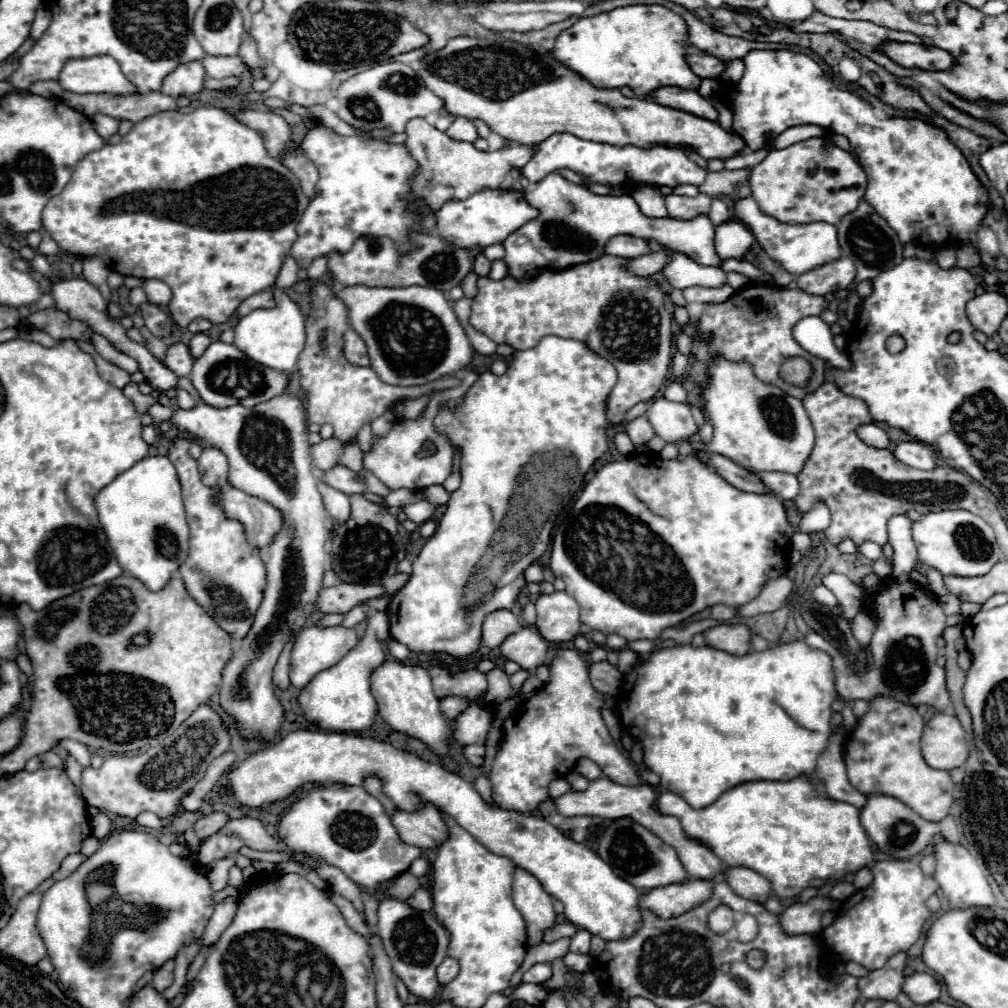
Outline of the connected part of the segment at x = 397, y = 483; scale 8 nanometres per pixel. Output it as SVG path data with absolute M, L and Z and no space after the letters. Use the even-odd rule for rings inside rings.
M468 371L466 377L462 379L462 383L454 389L446 389L446 391L440 391L440 393L434 393L430 397L430 403L424 411L424 415L416 421L398 421L392 431L386 435L386 437L374 437L374 443L372 443L372 451L370 453L364 453L364 469L372 471L378 479L382 479L390 489L414 489L414 491L422 491L426 487L432 487L432 485L440 485L448 479L448 475L452 473L452 455L454 455L454 447L450 447L450 441L440 435L436 429L434 429L434 417L438 413L438 409L444 405L444 403L458 403L458 401L464 401L464 395L466 391L472 387L472 383L478 379L478 375L474 371ZM424 441L434 441L436 443L436 453L432 457L418 457L418 451L422 447Z

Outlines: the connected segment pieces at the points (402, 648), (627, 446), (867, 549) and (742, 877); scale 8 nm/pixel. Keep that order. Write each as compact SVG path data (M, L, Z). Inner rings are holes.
M390 639L390 641L388 641L388 651L390 651L390 655L392 655L396 661L406 661L406 659L408 659L408 655L410 655L408 647L406 647L406 645L402 645L402 643L396 643L394 639Z
M618 431L618 433L614 435L614 445L616 445L618 453L622 453L622 455L632 455L632 441L630 441L630 437L628 437L626 431Z
M864 543L864 545L860 545L860 549L858 549L858 553L862 553L864 557L868 557L870 561L878 561L878 559L882 559L884 557L884 551L882 551L882 547L880 545L876 545L876 543Z
M728 867L728 871L724 871L722 879L732 887L734 893L738 893L744 899L764 903L764 901L768 901L768 897L772 897L770 881L752 869Z

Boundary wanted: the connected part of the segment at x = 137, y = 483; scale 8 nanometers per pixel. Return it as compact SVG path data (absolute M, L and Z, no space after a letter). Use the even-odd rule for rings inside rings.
M166 455L140 459L98 491L94 507L122 571L160 591L188 555L186 511L172 461Z

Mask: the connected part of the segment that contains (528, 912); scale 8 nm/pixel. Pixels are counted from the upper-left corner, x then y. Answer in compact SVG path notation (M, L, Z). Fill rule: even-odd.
M514 869L514 905L522 913L528 931L528 945L542 943L544 929L552 927L556 913L552 897L544 891L540 881L526 869Z

